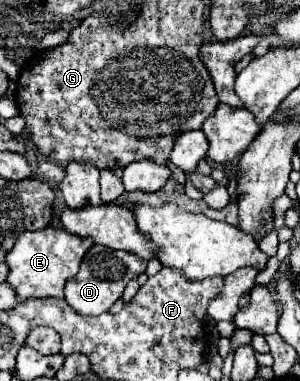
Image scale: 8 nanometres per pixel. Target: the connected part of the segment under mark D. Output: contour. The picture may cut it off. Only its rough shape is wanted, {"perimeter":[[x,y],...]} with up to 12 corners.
{"perimeter":[[93,245],[67,281],[79,315],[101,315],[147,261]]}

